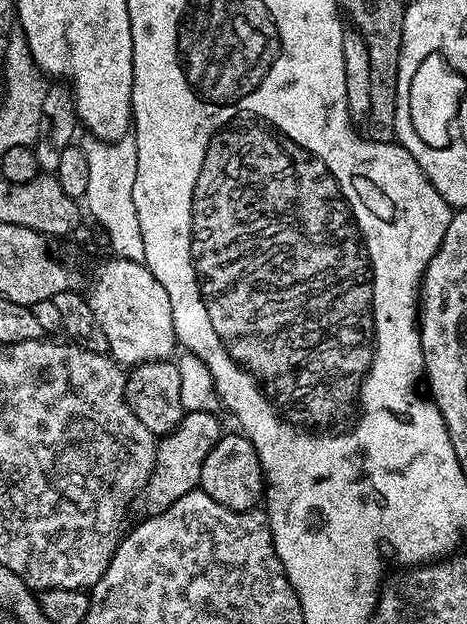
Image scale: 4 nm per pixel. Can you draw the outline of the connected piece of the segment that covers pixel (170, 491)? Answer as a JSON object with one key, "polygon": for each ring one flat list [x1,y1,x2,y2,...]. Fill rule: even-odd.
{"polygon":[[190,410,169,434,159,439,156,448,156,463,152,469,150,480,142,491,142,502,149,506,149,511,159,512,170,508,174,500,186,496,200,485,202,464,206,464,206,456,210,456,210,448,218,444,222,437,219,417,210,412]]}

